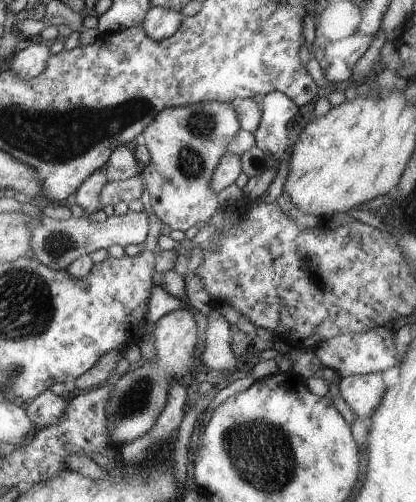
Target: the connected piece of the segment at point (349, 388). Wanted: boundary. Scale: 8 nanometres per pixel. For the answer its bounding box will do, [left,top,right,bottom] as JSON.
[338,372,388,419]

